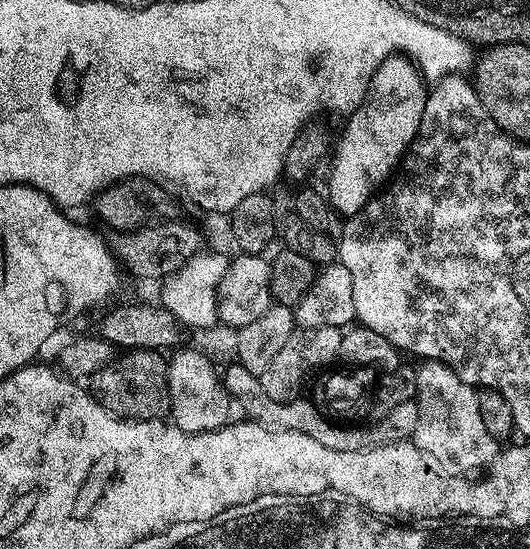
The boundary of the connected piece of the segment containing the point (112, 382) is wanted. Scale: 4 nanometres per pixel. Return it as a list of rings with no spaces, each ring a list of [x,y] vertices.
[[[151,349],[131,350],[102,367],[102,371],[96,374],[100,396],[111,409],[128,416],[128,420],[158,421],[169,416],[172,404],[168,386],[168,362],[159,352]]]

